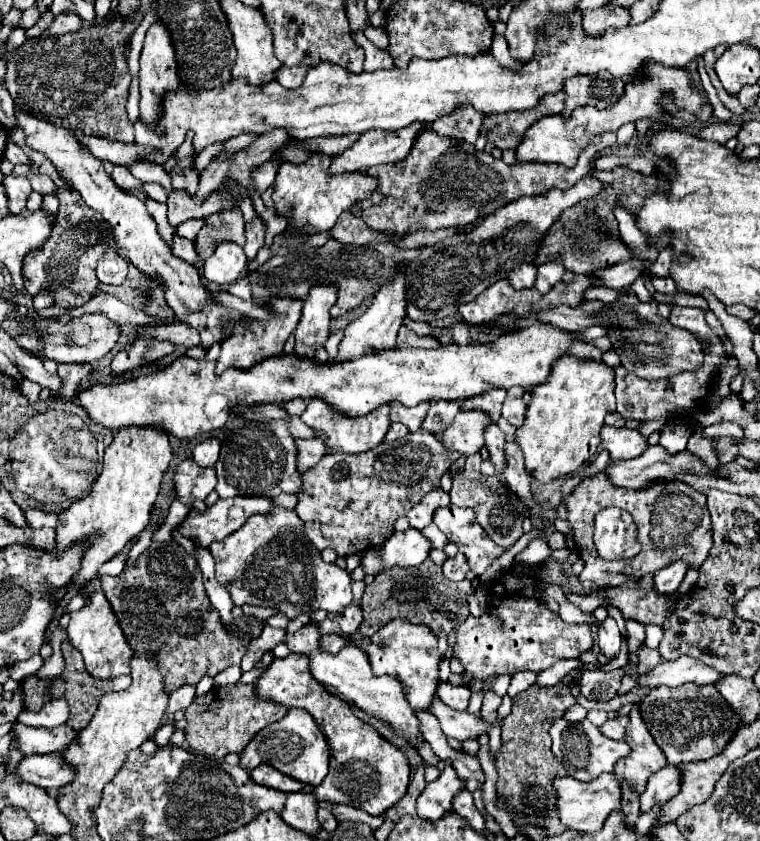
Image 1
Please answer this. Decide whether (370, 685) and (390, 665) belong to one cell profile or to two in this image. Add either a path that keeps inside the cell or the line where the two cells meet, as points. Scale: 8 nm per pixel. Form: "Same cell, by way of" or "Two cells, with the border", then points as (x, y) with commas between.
Two cells, with the border (366, 650), (373, 673), (376, 676), (395, 677), (402, 685), (405, 699), (409, 702), (410, 708), (417, 713)

